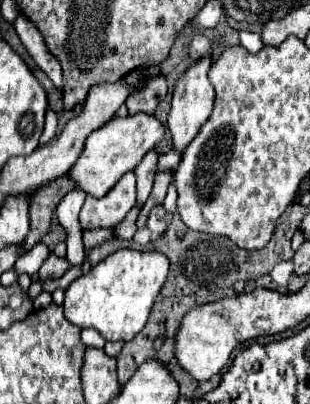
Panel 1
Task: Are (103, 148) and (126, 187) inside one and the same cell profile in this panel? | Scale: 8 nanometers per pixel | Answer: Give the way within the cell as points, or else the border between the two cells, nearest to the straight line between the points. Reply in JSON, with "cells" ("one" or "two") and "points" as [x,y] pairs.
{"cells":"two","points":[[86,196],[103,197],[126,173],[134,172]]}

